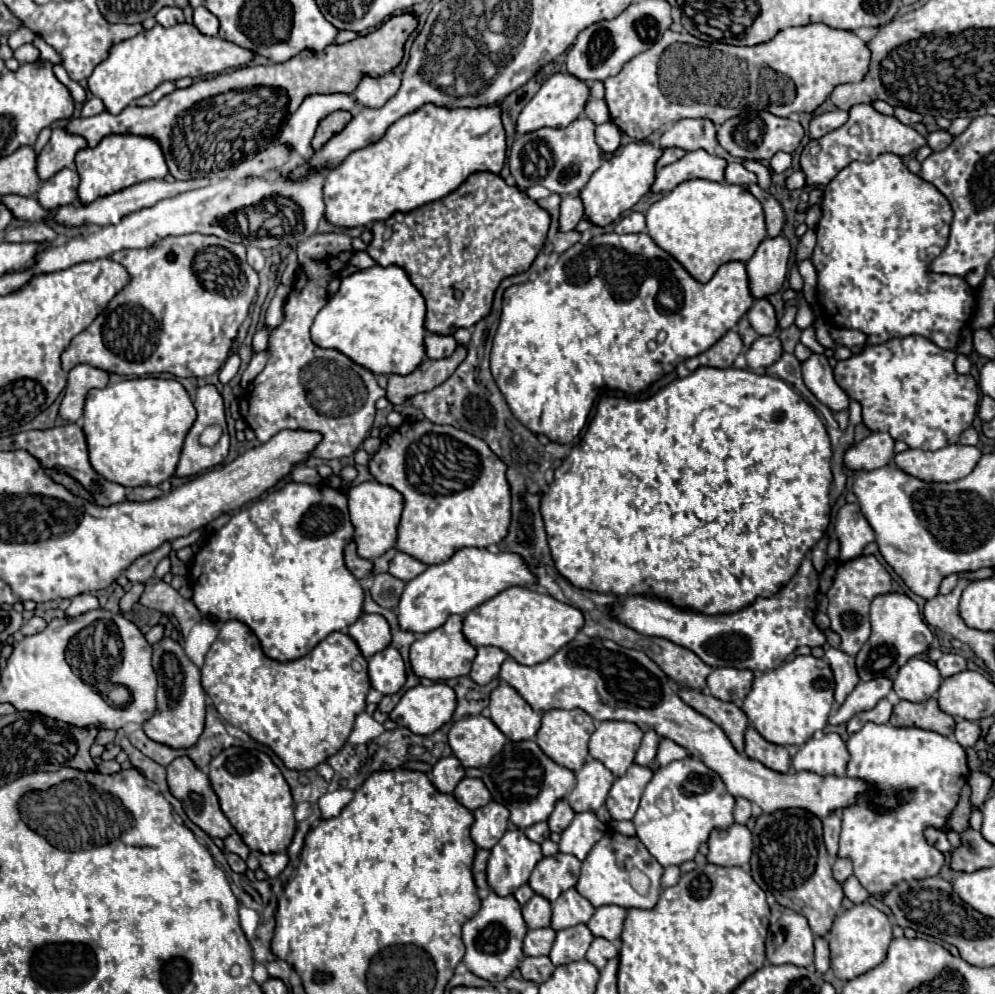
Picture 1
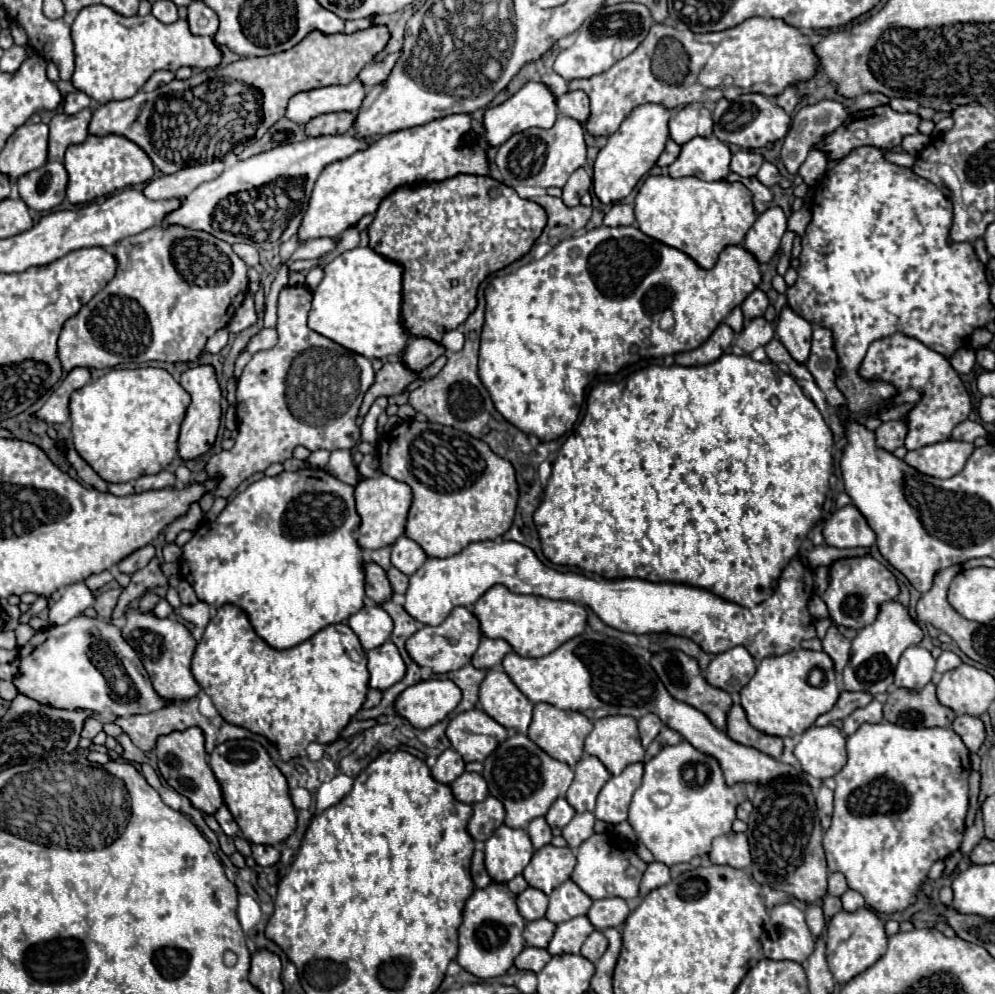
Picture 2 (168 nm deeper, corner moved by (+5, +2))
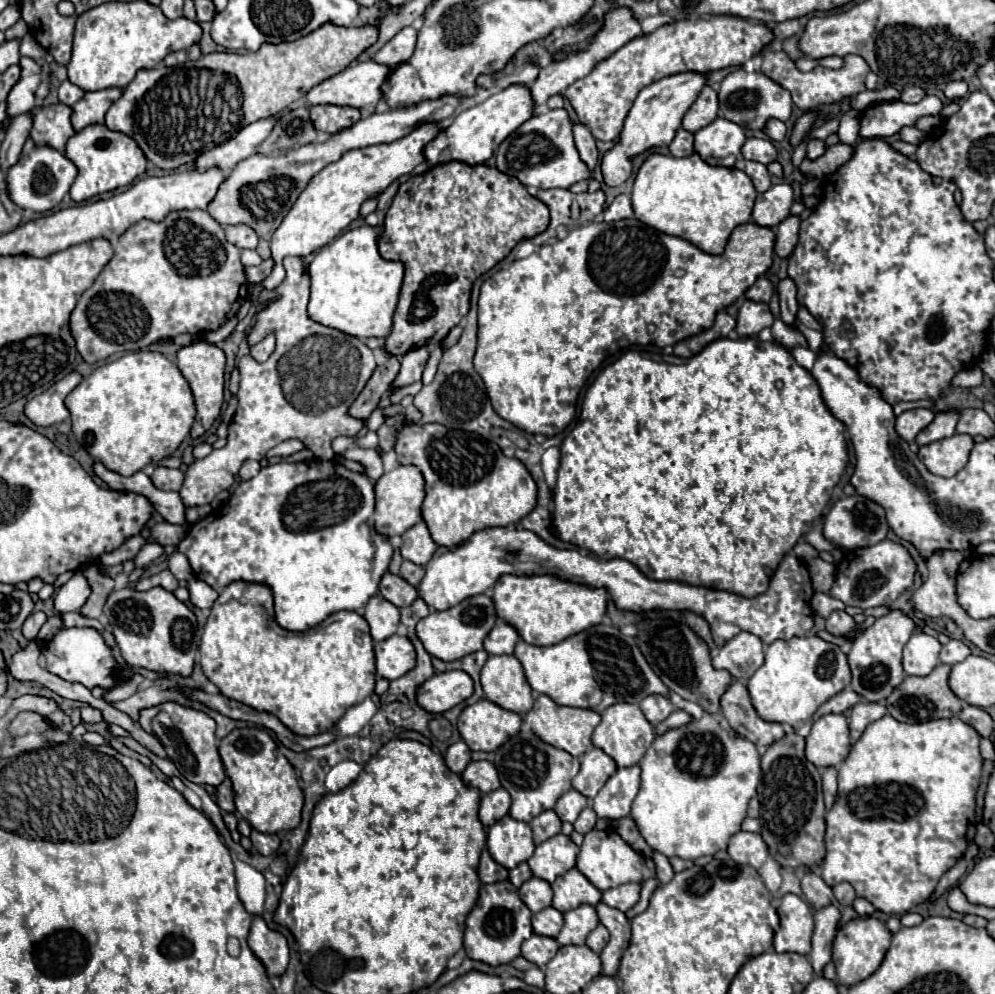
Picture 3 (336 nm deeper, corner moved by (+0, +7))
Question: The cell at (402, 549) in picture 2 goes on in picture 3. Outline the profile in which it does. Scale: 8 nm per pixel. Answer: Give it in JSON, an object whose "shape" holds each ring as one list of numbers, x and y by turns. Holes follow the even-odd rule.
{"shape":[[420,521,418,525,410,527,404,535,402,535,402,547,400,553,406,561,412,561,416,565,426,565,428,559,432,557,432,553,436,551,436,543,432,541,428,527,424,521]]}

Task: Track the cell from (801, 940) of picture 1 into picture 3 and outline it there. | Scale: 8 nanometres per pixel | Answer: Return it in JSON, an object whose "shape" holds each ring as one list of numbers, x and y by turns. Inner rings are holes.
{"shape":[[784,895,778,907,780,929,774,935,776,953,810,953,810,941,814,933,814,917,806,901,798,895]]}

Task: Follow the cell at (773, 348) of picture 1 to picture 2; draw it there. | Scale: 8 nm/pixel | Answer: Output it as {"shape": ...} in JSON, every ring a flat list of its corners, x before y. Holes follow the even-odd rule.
{"shape":[[759,316,759,318,753,318,753,320,745,322,743,330,741,330,739,336,735,338,735,344,737,344,745,354,751,354,755,348,765,346,773,336,775,336,773,324]]}

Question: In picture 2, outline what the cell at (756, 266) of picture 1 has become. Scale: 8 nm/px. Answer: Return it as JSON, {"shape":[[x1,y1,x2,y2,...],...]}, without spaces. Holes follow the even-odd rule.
{"shape":[[771,206,769,210,757,214,755,224,749,228,743,246,763,264,769,262,777,250,781,236,787,230,787,216,779,206]]}

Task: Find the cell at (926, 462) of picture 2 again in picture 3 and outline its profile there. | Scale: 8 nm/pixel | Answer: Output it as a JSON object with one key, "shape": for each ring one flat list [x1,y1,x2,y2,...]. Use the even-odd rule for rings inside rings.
{"shape":[[952,435,942,441,934,441,918,449,920,461,940,477,954,477,968,461,968,455,974,447,970,435]]}

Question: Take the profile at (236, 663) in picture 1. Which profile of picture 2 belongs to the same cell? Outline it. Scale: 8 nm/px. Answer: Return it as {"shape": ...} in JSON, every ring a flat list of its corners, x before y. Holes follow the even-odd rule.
{"shape":[[225,604,217,608,215,616,209,620,205,628,201,642,195,648,191,670,203,692,213,700,217,712,227,722,265,736,269,742,277,746,283,760,305,756,305,750,311,742,335,742,339,738,339,732,363,706,369,690,365,650,361,648,357,634,353,634,353,630,347,624,341,622,325,626,315,636,293,648,275,650,263,638,257,636,245,610,241,610,235,604]]}

